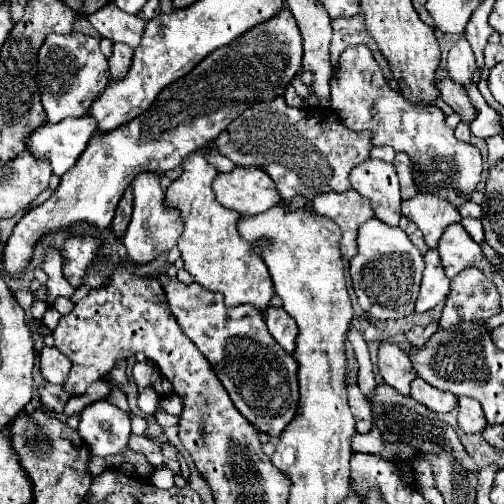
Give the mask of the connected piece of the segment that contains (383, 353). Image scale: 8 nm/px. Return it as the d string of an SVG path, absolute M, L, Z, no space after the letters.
M381 344L379 348L379 372L383 380L403 392L405 396L411 390L411 380L415 378L415 370L411 366L409 356L395 344Z

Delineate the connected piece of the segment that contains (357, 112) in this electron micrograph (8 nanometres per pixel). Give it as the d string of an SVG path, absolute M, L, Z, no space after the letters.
M347 48L339 64L339 80L331 84L331 108L353 132L369 130L373 146L391 146L405 152L413 162L413 178L421 194L437 194L453 206L467 202L467 196L481 180L481 154L475 146L455 138L445 126L445 114L437 106L417 106L391 90L369 48Z

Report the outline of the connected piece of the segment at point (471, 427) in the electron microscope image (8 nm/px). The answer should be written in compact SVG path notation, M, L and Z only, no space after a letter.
M461 396L457 410L459 410L459 428L463 432L481 432L487 426L483 410L479 408L479 402L475 398Z

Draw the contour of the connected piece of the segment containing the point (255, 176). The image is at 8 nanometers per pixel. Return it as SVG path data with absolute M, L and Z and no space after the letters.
M237 166L231 172L219 172L213 180L213 192L225 208L239 214L261 214L281 200L271 178L253 166Z

